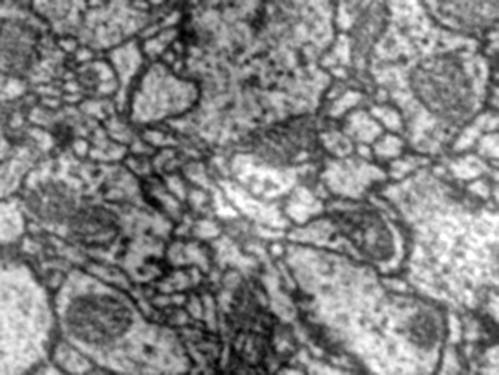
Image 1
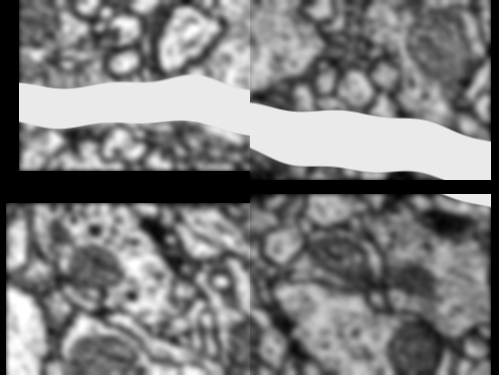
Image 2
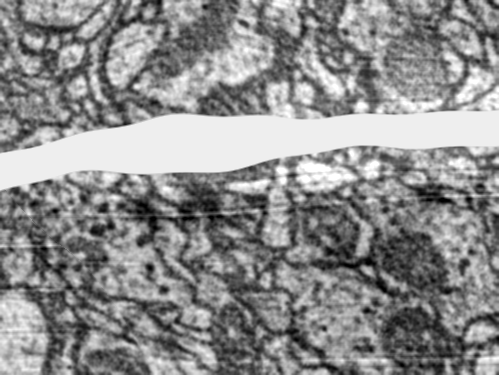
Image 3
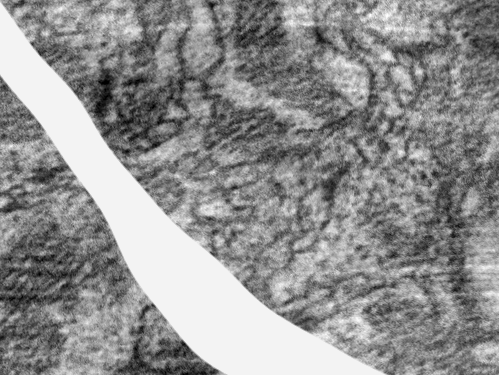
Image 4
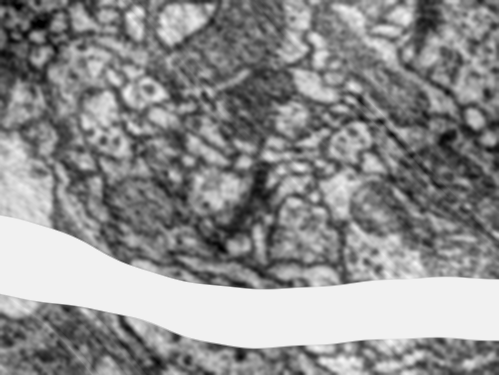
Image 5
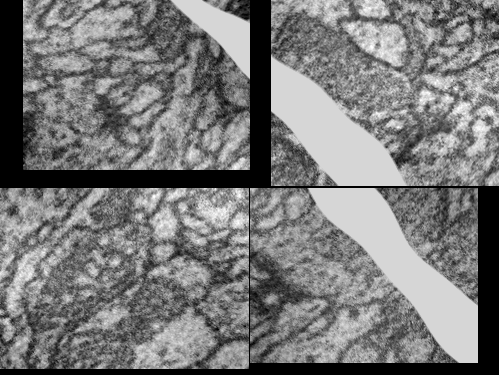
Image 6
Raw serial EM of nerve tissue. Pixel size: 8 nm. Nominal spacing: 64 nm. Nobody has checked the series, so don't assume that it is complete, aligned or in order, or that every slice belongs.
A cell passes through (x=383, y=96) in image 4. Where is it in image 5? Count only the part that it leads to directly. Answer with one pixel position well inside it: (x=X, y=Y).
(x=136, y=19)

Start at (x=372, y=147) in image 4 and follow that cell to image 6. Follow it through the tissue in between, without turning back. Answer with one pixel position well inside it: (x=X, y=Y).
(x=429, y=100)

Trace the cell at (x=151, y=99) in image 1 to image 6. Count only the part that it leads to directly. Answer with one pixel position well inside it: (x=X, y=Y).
(x=385, y=41)

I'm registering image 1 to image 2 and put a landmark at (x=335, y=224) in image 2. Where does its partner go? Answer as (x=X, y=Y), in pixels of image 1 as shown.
(x=348, y=186)

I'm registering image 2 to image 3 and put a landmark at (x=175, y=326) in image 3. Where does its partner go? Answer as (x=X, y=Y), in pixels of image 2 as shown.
(x=187, y=342)

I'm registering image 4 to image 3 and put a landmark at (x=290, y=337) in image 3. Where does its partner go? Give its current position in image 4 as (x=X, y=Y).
(x=141, y=355)

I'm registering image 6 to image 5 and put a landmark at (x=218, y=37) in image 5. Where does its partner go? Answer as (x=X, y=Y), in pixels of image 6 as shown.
(x=349, y=64)

